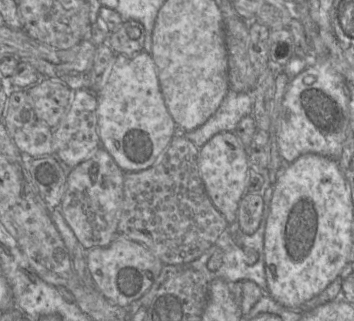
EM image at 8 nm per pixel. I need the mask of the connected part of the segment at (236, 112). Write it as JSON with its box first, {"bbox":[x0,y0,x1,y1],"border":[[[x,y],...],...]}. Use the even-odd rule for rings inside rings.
{"bbox":[180,89,253,149],"border":[[[229,89],[216,112],[203,125],[192,131],[180,129],[185,132],[185,138],[200,149],[214,135],[234,131],[244,116],[252,114],[253,104],[252,92],[235,92]]]}

